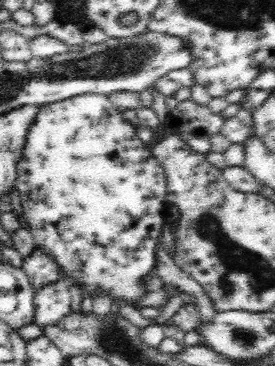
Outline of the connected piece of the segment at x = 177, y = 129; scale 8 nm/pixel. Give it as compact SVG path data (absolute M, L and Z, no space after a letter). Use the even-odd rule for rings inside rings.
M194 100L179 102L168 113L164 124L167 129L186 141L194 150L207 154L211 149L211 138L221 133L225 118L210 111L206 105Z

